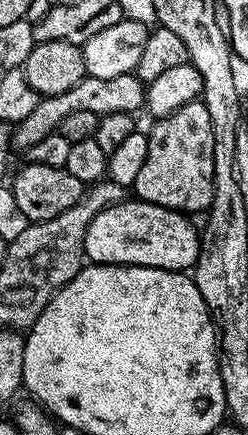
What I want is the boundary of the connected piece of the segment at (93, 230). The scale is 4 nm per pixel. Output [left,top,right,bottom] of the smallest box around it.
[82,198,202,272]

